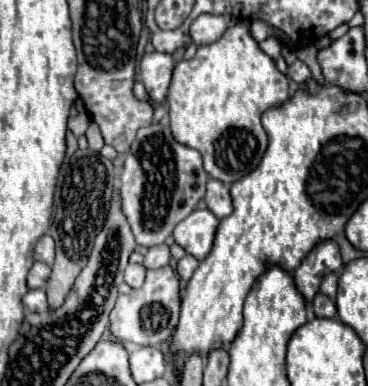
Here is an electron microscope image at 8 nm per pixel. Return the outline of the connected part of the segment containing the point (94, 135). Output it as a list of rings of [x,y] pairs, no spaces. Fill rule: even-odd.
[[[91,123],[91,127],[87,129],[87,141],[93,151],[99,151],[103,147],[103,135],[95,123]]]

